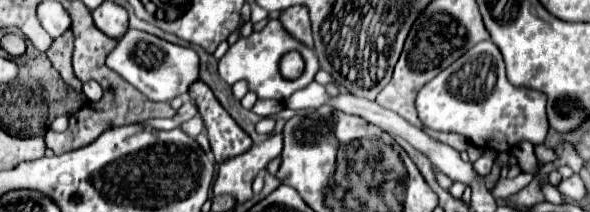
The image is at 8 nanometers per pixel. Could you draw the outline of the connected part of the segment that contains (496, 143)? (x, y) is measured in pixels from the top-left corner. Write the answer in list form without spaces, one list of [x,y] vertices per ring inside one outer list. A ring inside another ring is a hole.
[[[485,40],[429,80],[419,90],[415,106],[419,120],[431,130],[457,132],[479,148],[509,152],[523,140],[543,144],[549,130],[545,102],[547,98],[539,90],[509,84],[499,48]]]

